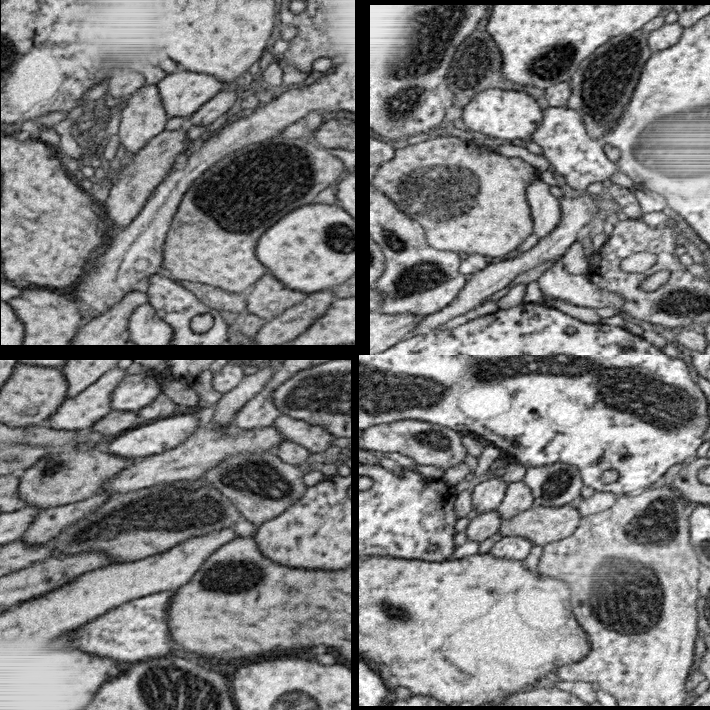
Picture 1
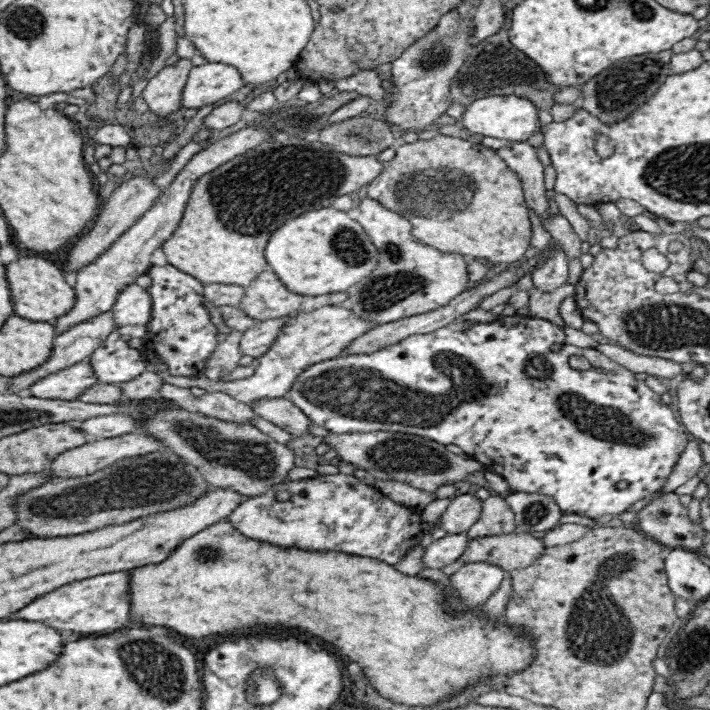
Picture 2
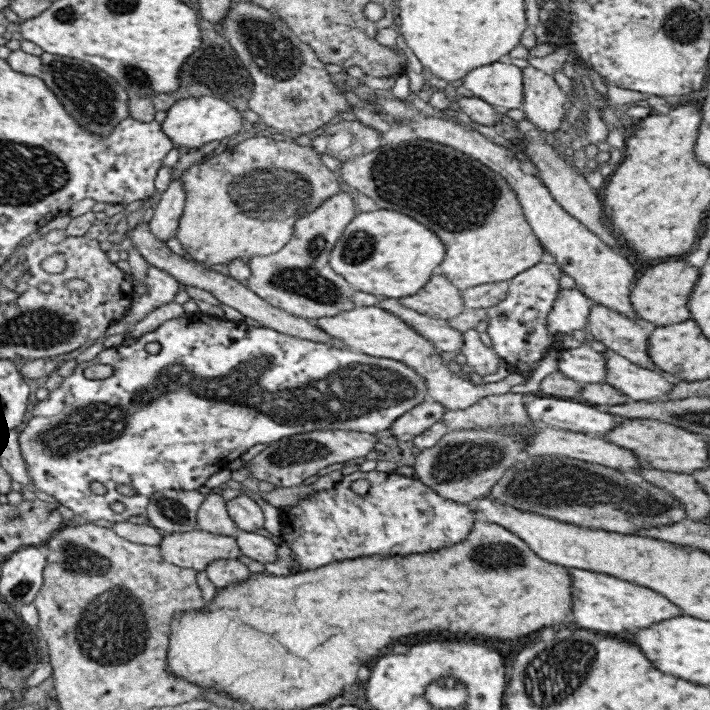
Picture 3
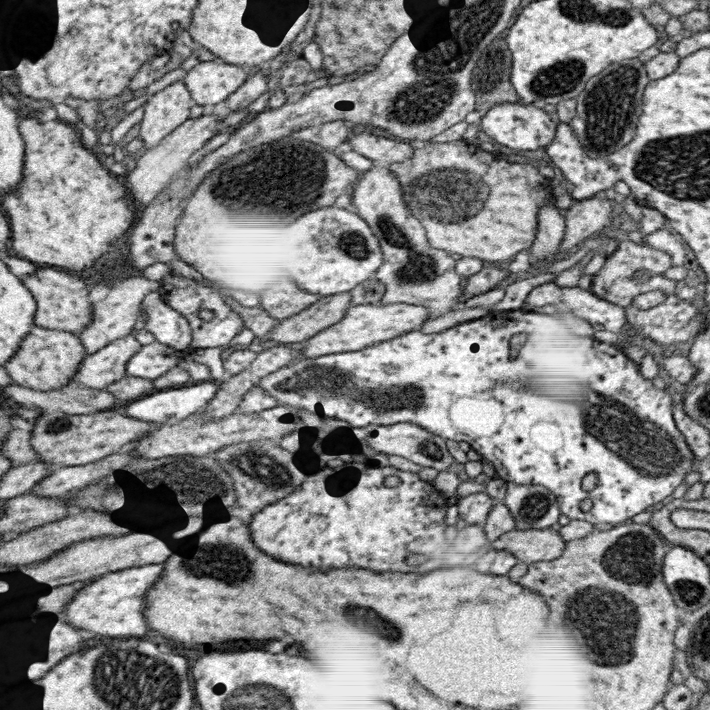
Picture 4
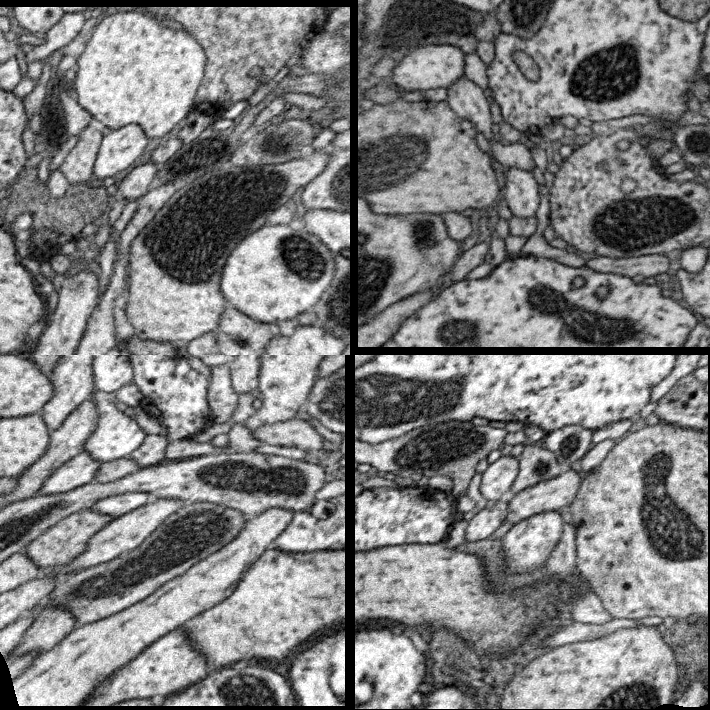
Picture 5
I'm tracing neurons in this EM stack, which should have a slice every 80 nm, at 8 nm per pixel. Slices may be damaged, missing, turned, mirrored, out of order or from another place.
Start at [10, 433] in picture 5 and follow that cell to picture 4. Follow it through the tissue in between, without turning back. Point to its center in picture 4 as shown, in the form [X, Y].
[48, 359]

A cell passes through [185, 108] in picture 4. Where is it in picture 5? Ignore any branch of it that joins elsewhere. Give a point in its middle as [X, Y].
[77, 169]

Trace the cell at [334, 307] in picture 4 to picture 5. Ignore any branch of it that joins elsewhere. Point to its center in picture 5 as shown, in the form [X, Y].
[245, 371]

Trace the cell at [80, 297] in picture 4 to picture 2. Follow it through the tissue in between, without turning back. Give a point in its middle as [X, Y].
[40, 293]

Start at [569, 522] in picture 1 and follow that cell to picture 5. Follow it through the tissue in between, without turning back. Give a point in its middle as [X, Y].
[553, 494]

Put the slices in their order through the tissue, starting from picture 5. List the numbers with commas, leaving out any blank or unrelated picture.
5, 2, 3, 1, 4

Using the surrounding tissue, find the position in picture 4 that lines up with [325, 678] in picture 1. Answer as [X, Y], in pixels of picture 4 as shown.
[294, 670]

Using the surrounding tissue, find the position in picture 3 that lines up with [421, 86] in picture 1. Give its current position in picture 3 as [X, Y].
[274, 88]

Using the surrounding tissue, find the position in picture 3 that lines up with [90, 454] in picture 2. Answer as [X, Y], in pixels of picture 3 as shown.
[619, 454]

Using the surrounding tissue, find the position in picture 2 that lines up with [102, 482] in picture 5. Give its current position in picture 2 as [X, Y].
[78, 403]

